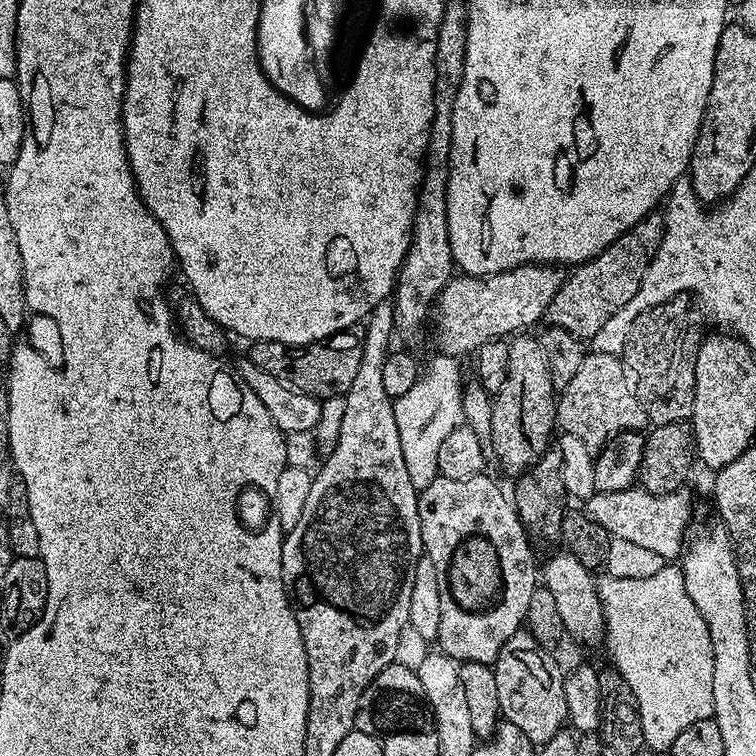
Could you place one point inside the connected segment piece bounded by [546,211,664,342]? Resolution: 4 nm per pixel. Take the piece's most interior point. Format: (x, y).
(595, 291)

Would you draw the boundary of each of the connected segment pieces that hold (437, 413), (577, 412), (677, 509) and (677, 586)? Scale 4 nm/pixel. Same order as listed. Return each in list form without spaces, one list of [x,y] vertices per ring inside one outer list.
[[[433,355],[433,360],[421,371],[416,384],[406,394],[395,397],[392,409],[398,422],[398,438],[402,444],[402,458],[406,460],[406,474],[417,490],[430,486],[438,474],[438,450],[450,434],[461,427],[464,411],[462,394],[465,381],[460,380],[461,361],[455,356]]]
[[[594,351],[584,355],[574,378],[570,378],[565,388],[559,389],[556,422],[560,432],[582,438],[582,442],[593,450],[603,448],[620,432],[640,432],[650,424],[646,410],[642,410],[642,402],[638,402],[636,386],[624,367],[623,359]]]
[[[639,486],[617,492],[597,491],[586,501],[586,514],[602,526],[611,538],[634,542],[635,546],[660,555],[665,562],[672,562],[676,555],[677,559],[685,551],[686,537],[689,535],[688,515],[692,512],[692,500],[686,493],[677,490],[659,496]]]
[[[665,566],[658,570],[656,574],[644,578],[626,578],[605,575],[605,580],[599,581],[600,601],[604,607],[604,630],[606,633],[606,645],[612,652],[616,652],[619,648],[624,648],[628,644],[628,668],[626,667],[626,679],[630,690],[636,699],[636,705],[640,711],[640,721],[642,722],[642,734],[644,735],[645,745],[654,751],[663,753],[671,748],[674,738],[678,738],[678,734],[682,734],[682,730],[686,730],[686,726],[694,726],[694,722],[709,719],[712,715],[712,707],[714,706],[714,658],[712,657],[712,642],[706,622],[702,618],[702,614],[698,614],[698,606],[694,606],[694,602],[690,598],[690,594],[686,594],[686,582],[684,581],[684,569],[680,566]]]

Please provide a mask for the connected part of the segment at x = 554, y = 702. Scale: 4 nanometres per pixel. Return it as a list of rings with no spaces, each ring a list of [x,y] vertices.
[[[527,630],[515,632],[502,646],[495,662],[498,682],[498,706],[507,723],[518,726],[534,746],[550,742],[568,724],[565,669],[555,660],[553,653],[544,648]]]

